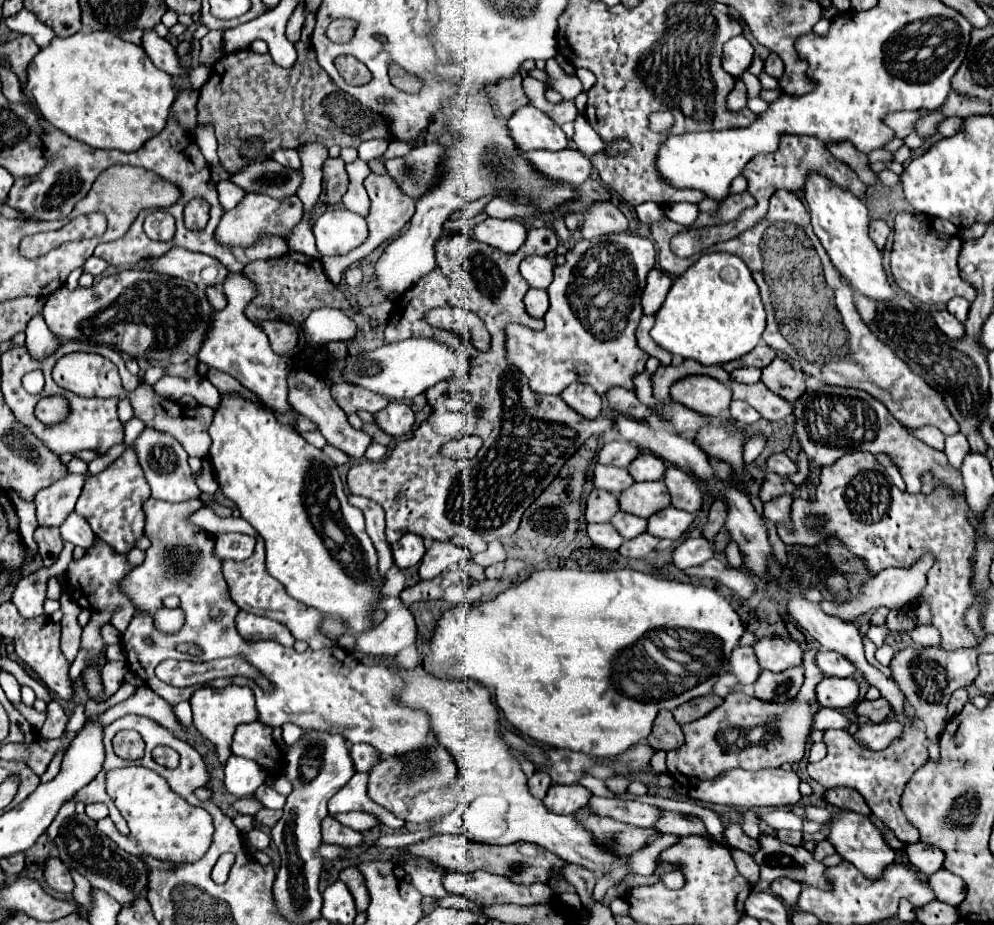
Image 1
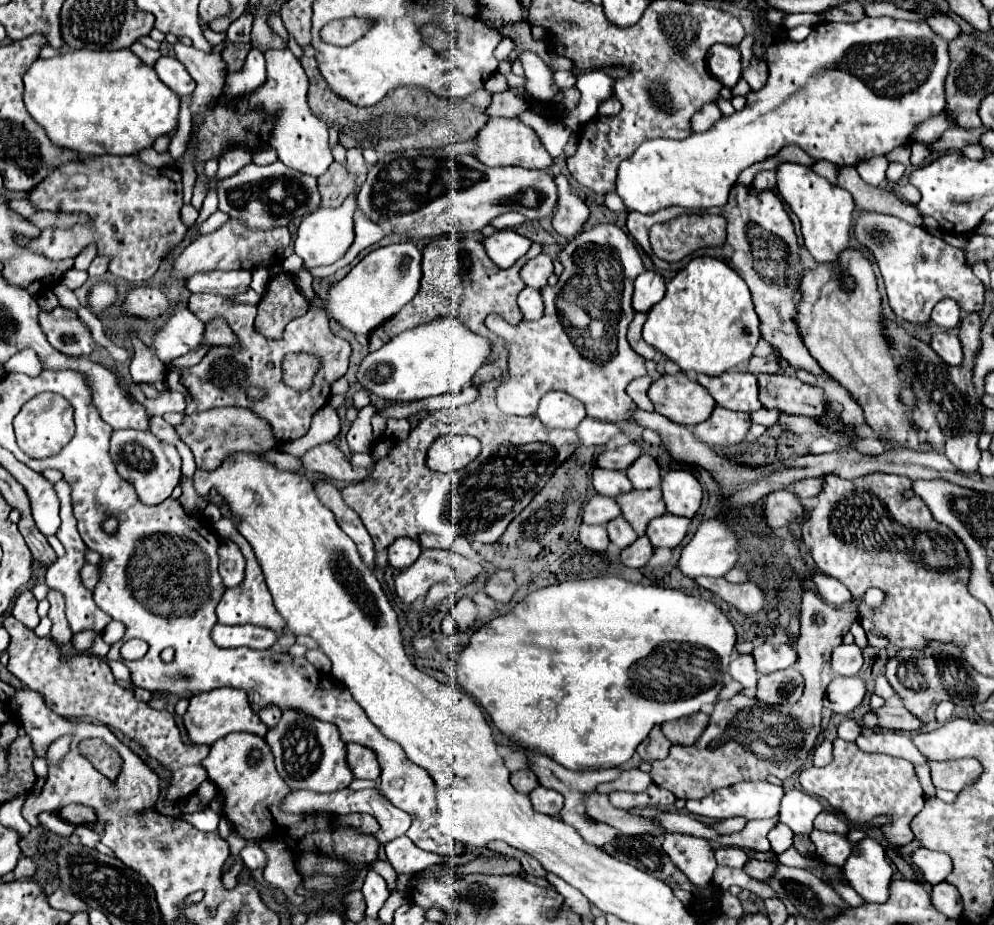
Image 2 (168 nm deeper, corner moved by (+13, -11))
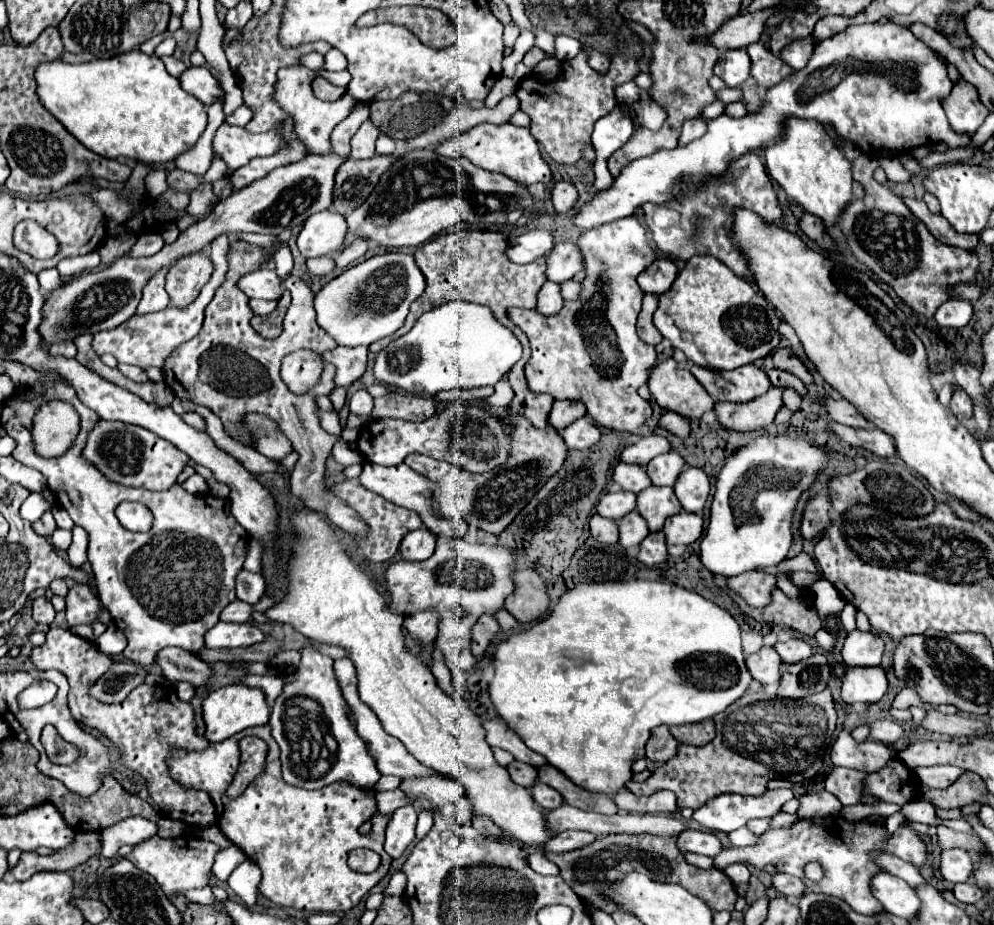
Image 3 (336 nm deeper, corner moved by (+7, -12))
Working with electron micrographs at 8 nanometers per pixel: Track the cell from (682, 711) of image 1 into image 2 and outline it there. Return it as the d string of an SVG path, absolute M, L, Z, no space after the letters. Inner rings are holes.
M695 713L691 717L683 717L677 721L663 723L663 733L677 745L693 745L703 735L709 725L709 715Z

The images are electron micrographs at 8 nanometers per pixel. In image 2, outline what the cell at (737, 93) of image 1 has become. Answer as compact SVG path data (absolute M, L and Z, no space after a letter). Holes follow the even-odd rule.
M707 103L703 105L693 117L691 117L691 131L693 133L703 133L707 129L711 129L711 125L721 117L719 109L715 103Z

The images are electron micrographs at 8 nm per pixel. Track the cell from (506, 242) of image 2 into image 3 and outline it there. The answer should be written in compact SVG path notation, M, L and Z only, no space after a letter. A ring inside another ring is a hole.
M529 230L523 232L519 238L515 238L513 244L509 244L507 258L517 264L529 264L539 256L547 256L553 248L553 234L547 230Z

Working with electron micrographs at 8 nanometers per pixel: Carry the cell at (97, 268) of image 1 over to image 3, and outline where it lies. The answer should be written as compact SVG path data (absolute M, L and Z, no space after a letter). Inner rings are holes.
M143 232L141 236L139 236L139 240L135 242L135 246L125 254L125 256L131 256L131 258L143 258L143 256L153 256L153 254L157 254L161 248L165 246L165 242L163 242L163 238L161 238L161 234L157 234L157 232Z

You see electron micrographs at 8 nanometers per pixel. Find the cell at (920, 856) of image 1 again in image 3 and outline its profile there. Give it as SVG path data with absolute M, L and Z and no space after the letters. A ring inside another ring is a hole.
M959 848L943 850L941 862L939 862L939 872L951 884L967 882L973 872L973 860L965 850L959 850Z

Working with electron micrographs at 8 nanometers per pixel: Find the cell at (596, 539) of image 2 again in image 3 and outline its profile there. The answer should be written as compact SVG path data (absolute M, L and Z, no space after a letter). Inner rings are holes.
M595 514L589 522L591 526L591 536L601 542L601 544L615 544L617 542L617 524L609 518L603 518Z

